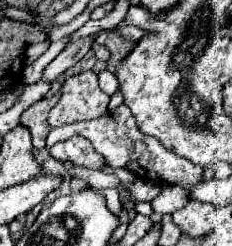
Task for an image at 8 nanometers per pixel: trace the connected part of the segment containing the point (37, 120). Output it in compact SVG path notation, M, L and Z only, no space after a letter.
M59 93L55 97L47 97L47 99L41 99L39 103L31 105L31 109L27 109L23 115L21 115L21 125L29 129L31 137L33 137L33 147L35 149L43 149L45 147L45 139L47 139L47 133L51 131L51 127L47 125L47 113L51 111L51 107L57 103L59 99Z

